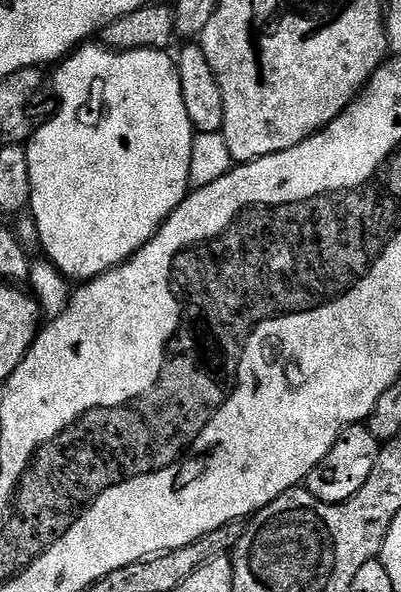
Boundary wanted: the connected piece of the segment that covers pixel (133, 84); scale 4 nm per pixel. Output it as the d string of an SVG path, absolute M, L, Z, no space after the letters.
M83 44L78 47L77 50L73 51L69 56L61 59L53 67L54 78L52 74L52 90L58 93L58 111L54 114L54 119L51 122L46 122L37 127L34 131L34 137L29 139L28 145L26 146L26 155L28 156L28 176L30 177L30 183L32 184L32 192L30 193L30 204L28 207L28 214L34 217L34 226L38 229L38 238L42 241L42 250L47 259L53 262L54 267L57 270L61 270L67 278L71 280L77 280L77 278L82 278L78 280L89 280L92 278L97 278L98 275L106 273L108 270L113 270L114 267L119 266L126 259L131 258L134 253L142 247L146 242L149 242L151 238L154 237L155 232L157 232L161 226L163 226L168 220L168 216L172 213L177 206L180 205L183 198L186 197L188 191L191 189L190 184L190 147L192 145L192 123L190 117L188 116L188 108L184 104L182 99L182 75L180 73L179 67L174 66L174 62L169 58L169 53L166 50L112 50L107 48L105 45L97 44L98 46L90 46L94 44Z

